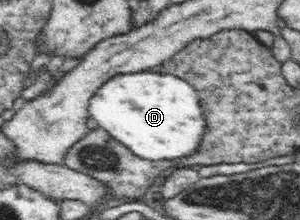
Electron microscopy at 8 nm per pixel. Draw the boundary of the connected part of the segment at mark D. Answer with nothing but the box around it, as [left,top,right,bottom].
[88,71,206,161]

